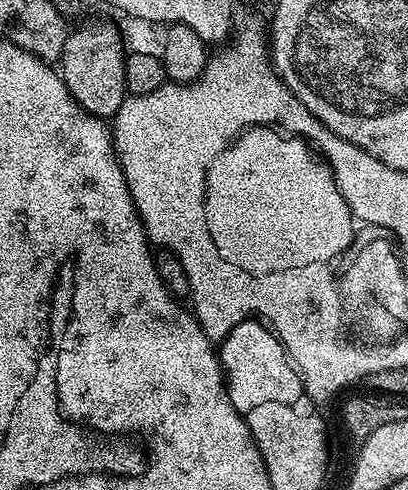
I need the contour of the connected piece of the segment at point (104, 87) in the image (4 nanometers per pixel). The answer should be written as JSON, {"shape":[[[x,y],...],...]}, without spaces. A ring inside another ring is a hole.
{"shape":[[[90,21],[79,29],[71,28],[60,58],[60,76],[72,99],[93,117],[113,119],[120,103],[128,96],[124,83],[124,67],[128,52],[123,45],[119,26],[106,21]]]}

